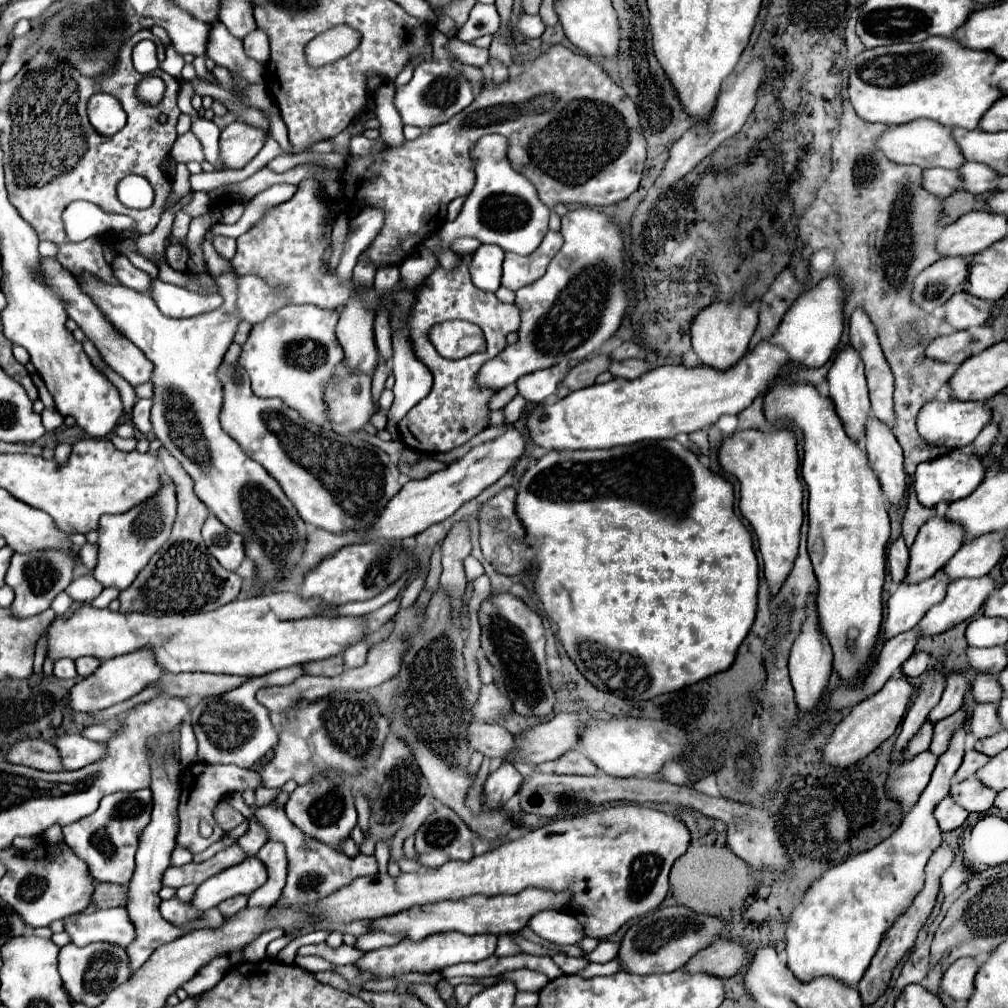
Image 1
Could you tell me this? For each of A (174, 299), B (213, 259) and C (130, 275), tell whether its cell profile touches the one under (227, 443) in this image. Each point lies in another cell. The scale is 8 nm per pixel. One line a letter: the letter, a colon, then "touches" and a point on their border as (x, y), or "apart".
A: touches (187, 316)
B: touches (222, 272)
C: touches (134, 289)

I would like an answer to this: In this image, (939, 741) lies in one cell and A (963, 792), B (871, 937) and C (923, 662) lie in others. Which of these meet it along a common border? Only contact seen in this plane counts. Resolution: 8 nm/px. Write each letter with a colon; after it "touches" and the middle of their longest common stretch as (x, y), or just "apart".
A: apart
B: touches (951, 738)
C: apart

